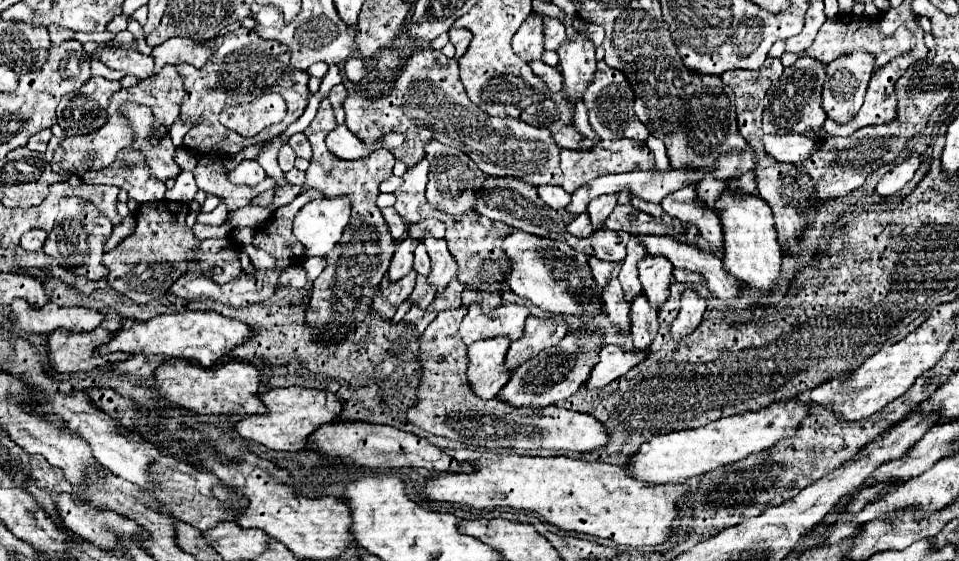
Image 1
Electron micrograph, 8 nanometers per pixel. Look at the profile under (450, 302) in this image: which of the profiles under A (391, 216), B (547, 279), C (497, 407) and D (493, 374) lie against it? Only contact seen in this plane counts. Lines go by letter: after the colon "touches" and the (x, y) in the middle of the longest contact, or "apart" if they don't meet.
A: apart
B: apart
C: touches (450, 309)
D: apart

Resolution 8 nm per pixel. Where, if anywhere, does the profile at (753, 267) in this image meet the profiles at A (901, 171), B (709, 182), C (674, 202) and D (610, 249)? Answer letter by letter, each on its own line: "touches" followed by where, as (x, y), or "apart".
A: apart
B: touches (720, 196)
C: touches (721, 229)
D: apart

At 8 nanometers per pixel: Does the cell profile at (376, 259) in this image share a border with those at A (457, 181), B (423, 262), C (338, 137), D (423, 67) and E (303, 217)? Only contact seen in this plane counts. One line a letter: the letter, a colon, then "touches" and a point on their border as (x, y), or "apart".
A: apart
B: apart
C: touches (334, 154)
D: touches (391, 155)
E: touches (347, 223)

